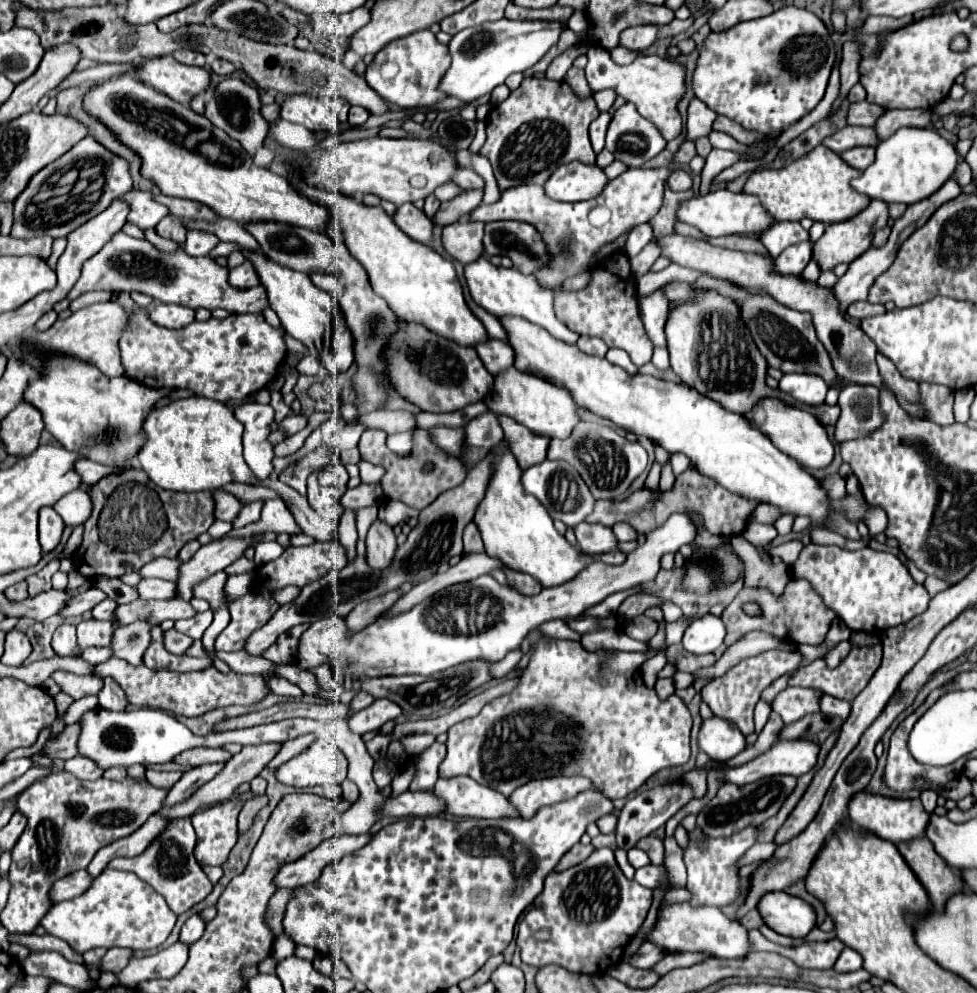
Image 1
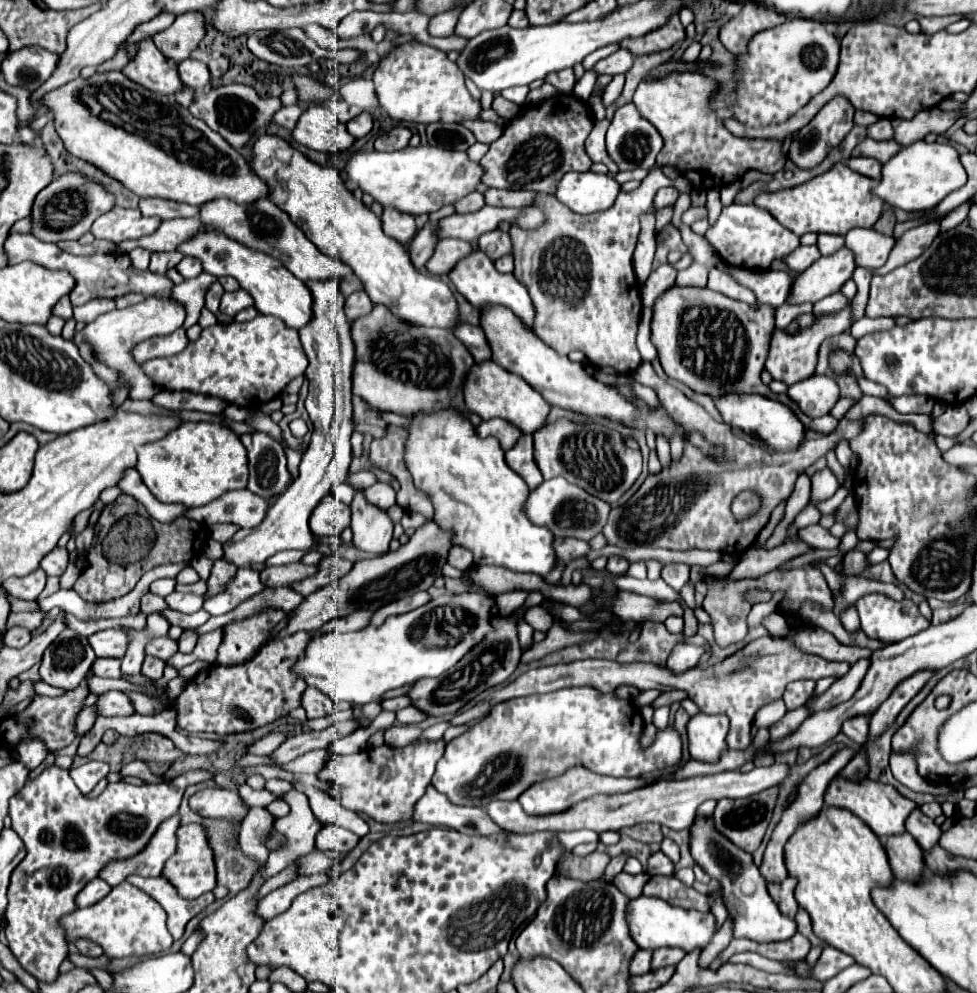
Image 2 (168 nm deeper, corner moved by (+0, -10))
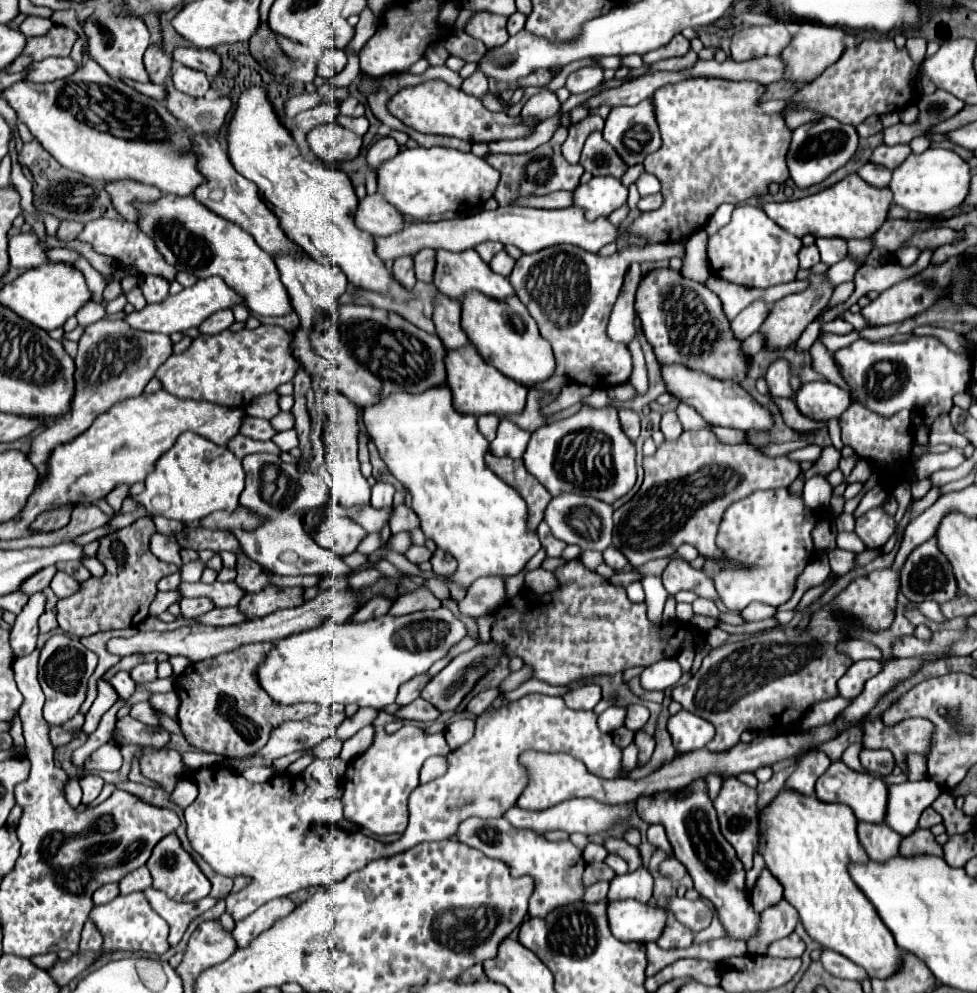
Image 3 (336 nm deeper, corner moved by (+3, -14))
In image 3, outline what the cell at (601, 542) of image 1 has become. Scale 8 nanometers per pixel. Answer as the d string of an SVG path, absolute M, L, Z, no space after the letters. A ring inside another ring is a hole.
M544 522L538 526L538 538L540 538L542 548L546 550L548 558L560 558L562 556L564 548L566 548L566 542L560 542L558 538L554 538Z

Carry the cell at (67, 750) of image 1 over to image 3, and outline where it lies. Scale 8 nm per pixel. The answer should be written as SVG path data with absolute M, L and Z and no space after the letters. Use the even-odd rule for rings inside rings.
M130 716L118 718L114 724L114 730L110 734L110 742L114 744L138 744L138 746L150 746L150 748L166 748L170 742L170 732L158 726L146 726Z

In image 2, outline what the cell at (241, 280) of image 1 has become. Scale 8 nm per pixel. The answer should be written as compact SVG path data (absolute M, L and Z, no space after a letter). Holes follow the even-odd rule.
M237 290L237 292L227 292L221 296L221 304L219 304L219 310L225 314L225 316L235 316L237 312L245 310L253 306L253 298L249 298L249 294L245 290Z

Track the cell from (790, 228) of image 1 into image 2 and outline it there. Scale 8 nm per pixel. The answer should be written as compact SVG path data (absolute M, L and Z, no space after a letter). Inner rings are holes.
M799 246L799 250L795 250L795 252L791 252L787 258L785 258L785 262L793 268L793 270L797 270L797 272L803 272L805 268L809 268L815 260L819 260L821 258L821 252L819 252L819 248L817 246Z

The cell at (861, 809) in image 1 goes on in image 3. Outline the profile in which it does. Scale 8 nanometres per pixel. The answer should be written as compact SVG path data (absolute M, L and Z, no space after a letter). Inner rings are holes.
M842 760L830 764L830 768L816 782L816 796L822 802L838 802L852 808L854 816L862 822L884 824L886 808L888 808L888 784L870 774L860 774L850 770Z

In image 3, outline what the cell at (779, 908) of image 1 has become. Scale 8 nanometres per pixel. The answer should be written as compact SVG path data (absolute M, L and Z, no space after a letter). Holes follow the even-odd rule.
M694 782L692 786L700 786L700 790L696 790L688 802L664 802L668 794L662 794L660 798L640 798L640 818L648 824L662 824L666 828L668 840L674 848L674 858L686 866L700 896L708 898L716 906L716 914L726 930L726 936L732 940L748 940L758 934L760 914L754 910L748 896L744 864L738 860L734 848L726 842L718 828L716 810L706 794L706 784Z

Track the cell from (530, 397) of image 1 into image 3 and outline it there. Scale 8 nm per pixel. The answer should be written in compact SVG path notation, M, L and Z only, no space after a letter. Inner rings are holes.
M472 344L460 350L448 350L448 388L452 390L456 410L474 416L494 414L498 418L504 418L508 414L522 414L528 396L528 390L524 386L500 374L494 366L488 366Z

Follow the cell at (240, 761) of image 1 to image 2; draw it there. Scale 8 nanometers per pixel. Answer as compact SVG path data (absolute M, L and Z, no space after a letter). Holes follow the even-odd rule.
M347 720L347 722L341 722L341 724L333 724L331 728L321 730L321 732L299 734L299 736L293 736L293 738L285 740L285 744L281 744L271 756L279 764L285 764L285 762L291 762L291 760L303 756L309 750L329 748L335 740L339 740L343 736L349 736L357 728L359 728L359 722L357 720Z

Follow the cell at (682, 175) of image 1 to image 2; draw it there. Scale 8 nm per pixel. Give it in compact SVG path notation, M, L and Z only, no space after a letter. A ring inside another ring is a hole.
M669 186L669 188L661 188L657 194L655 194L655 200L653 200L653 206L659 210L659 208L665 208L665 206L673 206L675 200L677 200L679 192L677 188Z

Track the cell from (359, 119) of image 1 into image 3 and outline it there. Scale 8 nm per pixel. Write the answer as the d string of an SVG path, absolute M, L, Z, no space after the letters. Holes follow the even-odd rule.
M338 116L338 122L344 126L344 128L348 128L348 130L352 130L354 134L358 134L358 136L364 136L366 132L368 132L368 120L364 118L364 116L360 116L360 118L348 118L348 116Z

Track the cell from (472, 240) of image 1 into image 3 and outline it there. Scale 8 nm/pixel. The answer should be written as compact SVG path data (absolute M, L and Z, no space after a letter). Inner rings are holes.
M424 248L418 254L414 254L416 262L416 278L422 282L432 282L434 268L436 268L436 250Z

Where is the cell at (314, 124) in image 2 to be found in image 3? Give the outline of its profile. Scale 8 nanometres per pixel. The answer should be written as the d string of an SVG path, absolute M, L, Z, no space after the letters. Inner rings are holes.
M338 122L320 124L306 134L310 150L324 162L344 162L358 156L362 138L342 128Z

